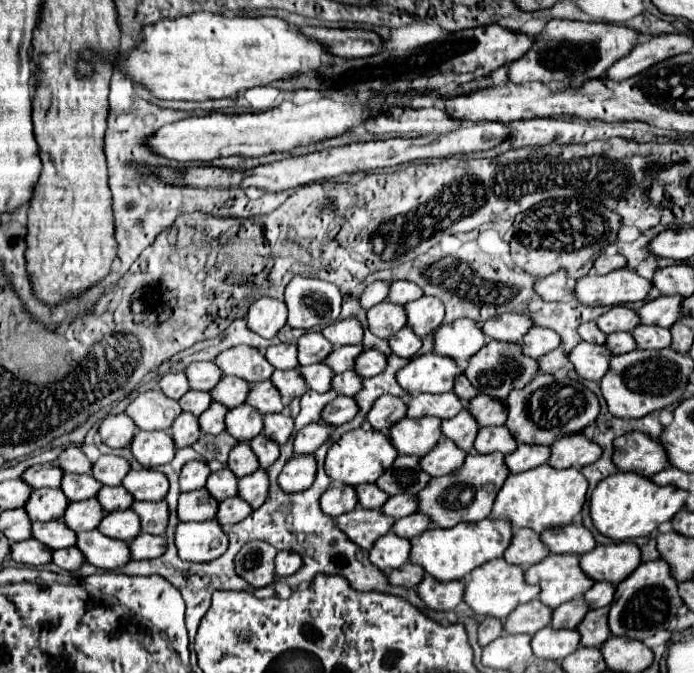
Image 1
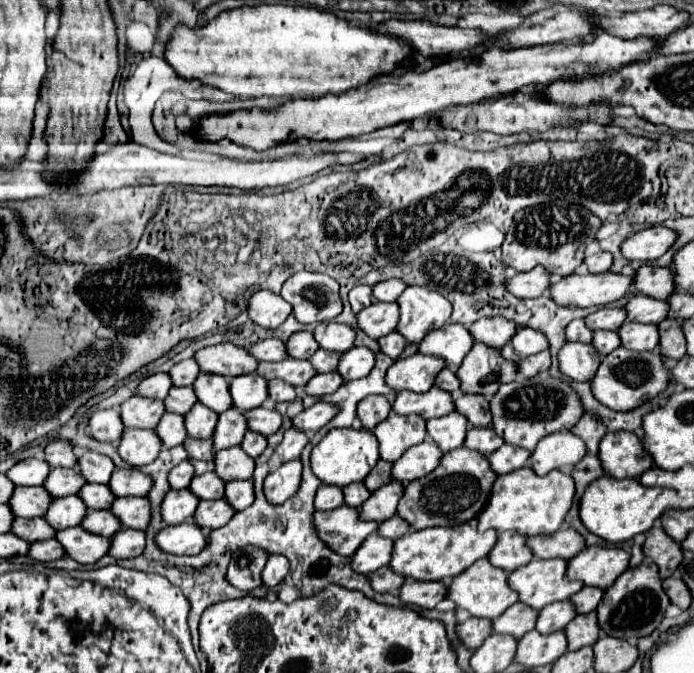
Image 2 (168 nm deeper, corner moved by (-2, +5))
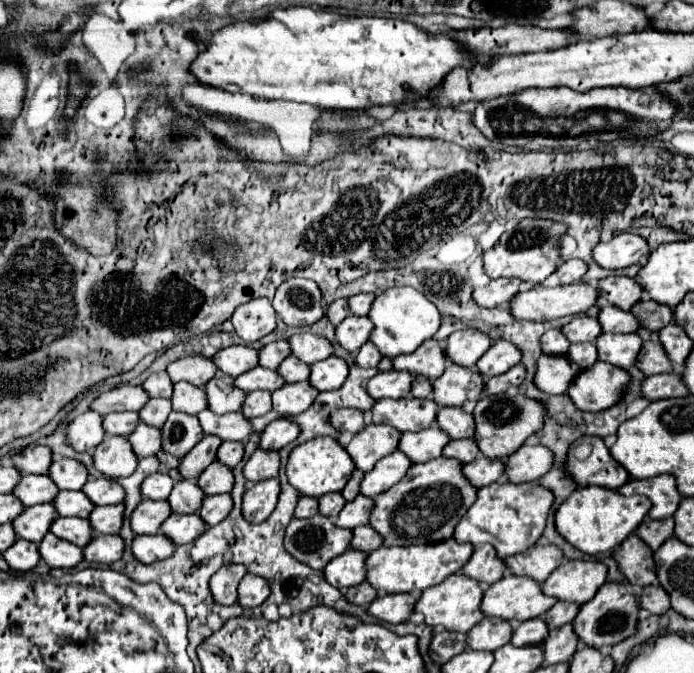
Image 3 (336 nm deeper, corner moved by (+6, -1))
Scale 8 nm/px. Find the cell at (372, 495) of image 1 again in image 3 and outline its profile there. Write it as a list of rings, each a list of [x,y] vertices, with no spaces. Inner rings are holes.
[[[330,494],[330,496],[322,496],[318,498],[318,512],[330,520],[336,520],[338,512],[344,508],[344,500],[342,494]]]

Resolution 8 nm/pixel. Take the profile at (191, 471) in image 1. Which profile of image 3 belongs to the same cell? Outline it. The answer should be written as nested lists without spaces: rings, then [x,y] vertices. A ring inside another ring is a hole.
[[[152,474],[148,478],[144,478],[144,482],[140,484],[140,494],[142,498],[148,500],[166,500],[166,496],[170,496],[174,486],[174,480],[170,476],[162,476],[162,474]]]

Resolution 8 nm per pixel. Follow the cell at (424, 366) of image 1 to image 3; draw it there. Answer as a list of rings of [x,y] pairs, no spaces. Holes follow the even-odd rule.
[[[378,372],[374,378],[368,380],[366,384],[366,392],[374,398],[406,398],[410,396],[410,388],[412,388],[412,380],[414,376],[404,374],[404,372]]]

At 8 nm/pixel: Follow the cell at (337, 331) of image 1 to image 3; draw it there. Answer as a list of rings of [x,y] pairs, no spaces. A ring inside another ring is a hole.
[[[304,332],[304,334],[294,334],[288,338],[292,356],[296,356],[304,364],[314,364],[318,360],[326,360],[332,354],[332,344],[316,334]]]

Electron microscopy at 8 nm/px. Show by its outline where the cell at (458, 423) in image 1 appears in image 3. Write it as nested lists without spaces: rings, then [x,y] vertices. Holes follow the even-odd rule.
[[[434,424],[420,432],[402,432],[398,450],[410,458],[412,464],[438,458],[442,448],[448,444],[448,436]]]

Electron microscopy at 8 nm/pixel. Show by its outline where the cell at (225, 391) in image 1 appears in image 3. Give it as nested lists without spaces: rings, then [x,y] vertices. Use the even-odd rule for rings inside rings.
[[[176,382],[174,392],[170,396],[170,404],[172,404],[172,410],[176,410],[176,412],[198,414],[198,412],[206,410],[206,394],[198,386]]]

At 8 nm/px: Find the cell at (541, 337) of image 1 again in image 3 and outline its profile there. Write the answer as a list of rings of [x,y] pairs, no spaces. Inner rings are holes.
[[[498,340],[486,350],[486,354],[478,360],[476,366],[484,378],[492,378],[508,372],[512,366],[520,362],[520,358],[522,356],[518,356],[518,350],[514,348],[514,344],[508,344],[506,340]]]

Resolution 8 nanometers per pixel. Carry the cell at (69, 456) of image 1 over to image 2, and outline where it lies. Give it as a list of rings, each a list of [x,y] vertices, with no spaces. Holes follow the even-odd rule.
[[[56,440],[56,442],[50,442],[46,446],[46,462],[56,468],[56,466],[62,466],[62,468],[76,468],[78,466],[78,458],[72,450],[72,442],[68,440]]]

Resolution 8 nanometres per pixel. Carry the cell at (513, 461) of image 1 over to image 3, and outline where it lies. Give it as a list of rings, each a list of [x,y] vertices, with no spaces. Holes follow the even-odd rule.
[[[478,456],[476,460],[464,464],[462,474],[474,488],[488,486],[488,484],[492,484],[504,476],[502,474],[502,462],[486,460],[486,456]]]

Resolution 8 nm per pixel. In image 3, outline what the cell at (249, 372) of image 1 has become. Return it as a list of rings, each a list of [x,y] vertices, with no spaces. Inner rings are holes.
[[[188,356],[188,358],[180,358],[180,360],[172,362],[166,372],[172,382],[184,380],[194,386],[204,386],[216,374],[216,368],[210,358]]]

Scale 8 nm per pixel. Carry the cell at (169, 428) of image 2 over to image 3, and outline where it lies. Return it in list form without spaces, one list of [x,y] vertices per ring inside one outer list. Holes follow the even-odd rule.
[[[138,424],[136,430],[128,436],[128,442],[132,444],[132,450],[138,458],[142,456],[154,456],[154,452],[160,450],[160,440],[158,440],[158,428],[150,428],[146,424]]]

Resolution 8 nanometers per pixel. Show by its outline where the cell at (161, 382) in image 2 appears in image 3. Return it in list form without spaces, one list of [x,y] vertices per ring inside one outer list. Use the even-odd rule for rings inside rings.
[[[118,386],[114,390],[108,390],[104,394],[100,394],[92,404],[90,410],[98,412],[100,416],[106,416],[110,412],[126,412],[126,410],[134,410],[138,412],[142,408],[142,404],[148,402],[146,392],[142,392],[142,386]]]

